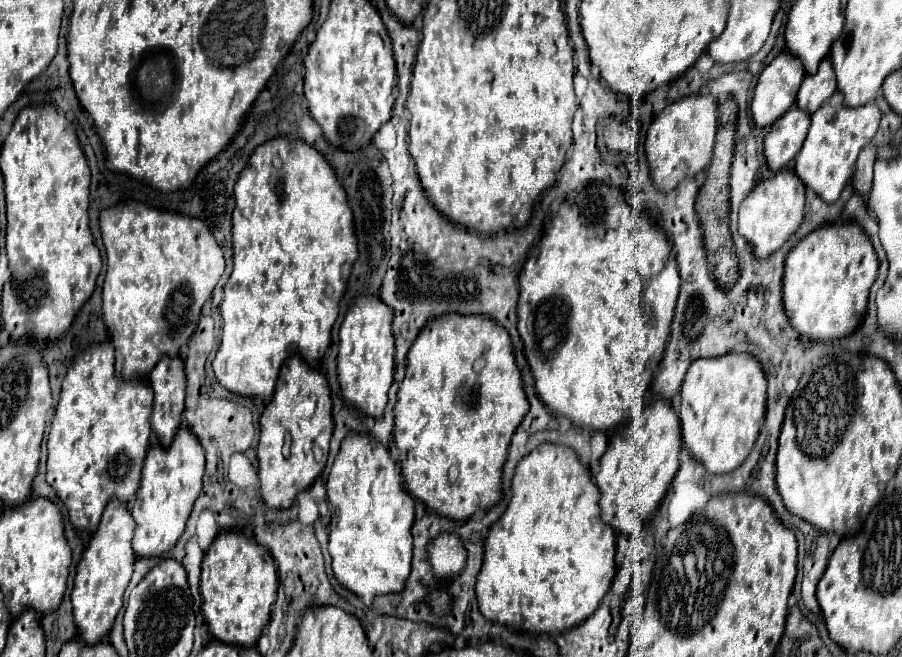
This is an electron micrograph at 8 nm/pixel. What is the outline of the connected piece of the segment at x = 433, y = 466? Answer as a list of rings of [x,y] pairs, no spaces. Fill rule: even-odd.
[[[443,316],[431,320],[411,346],[405,380],[397,394],[393,438],[399,448],[403,486],[433,514],[457,522],[469,520],[477,510],[489,510],[501,500],[507,448],[529,410],[509,334],[501,328],[501,340],[497,342],[497,330],[499,326],[485,316]]]

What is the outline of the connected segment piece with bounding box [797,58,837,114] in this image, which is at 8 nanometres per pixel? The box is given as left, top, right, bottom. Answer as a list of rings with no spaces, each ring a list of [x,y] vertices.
[[[825,58],[819,64],[819,70],[815,76],[805,76],[799,88],[797,106],[803,108],[807,114],[813,114],[835,90],[837,90],[837,82],[835,82],[833,64],[829,58]]]

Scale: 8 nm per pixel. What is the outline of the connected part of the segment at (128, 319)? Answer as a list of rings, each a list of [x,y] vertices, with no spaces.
[[[123,202],[123,204],[103,210],[101,212],[101,234],[103,234],[103,244],[107,250],[107,274],[105,274],[105,284],[103,284],[103,322],[107,326],[111,342],[115,346],[115,360],[117,360],[115,362],[115,376],[119,376],[123,380],[143,380],[153,370],[153,366],[157,364],[157,360],[163,354],[179,356],[181,348],[189,342],[191,334],[195,332],[195,328],[199,324],[203,304],[211,298],[215,284],[223,276],[223,270],[225,270],[223,250],[219,248],[213,234],[207,230],[207,226],[199,218],[189,218],[189,216],[175,214],[175,212],[161,212],[161,210],[149,208],[147,204],[141,204],[141,202]]]

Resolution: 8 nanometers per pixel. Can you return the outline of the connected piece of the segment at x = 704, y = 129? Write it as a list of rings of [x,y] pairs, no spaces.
[[[693,94],[669,104],[649,126],[645,154],[651,180],[661,192],[671,192],[679,182],[705,170],[713,158],[717,132],[717,104],[709,94]]]

